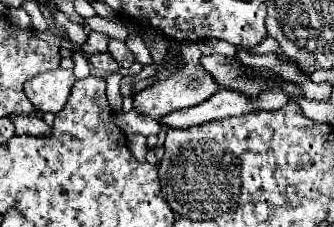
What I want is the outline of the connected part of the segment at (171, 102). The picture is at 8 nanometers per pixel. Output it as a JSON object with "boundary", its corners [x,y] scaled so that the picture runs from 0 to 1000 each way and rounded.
{"boundary":[[[554,189],[548,225],[542,225],[542,269],[548,269],[542,295],[524,322],[512,322],[500,348],[470,357],[452,383],[416,401],[404,419],[404,480],[422,498],[440,498],[458,524],[476,524],[512,489],[596,463],[608,445],[620,445],[632,419],[644,419],[656,374],[620,313],[608,313],[608,295],[596,286],[596,242],[602,242],[602,225],[584,207],[584,189]]]}

